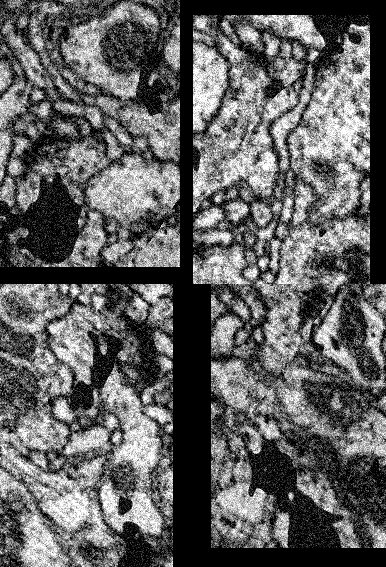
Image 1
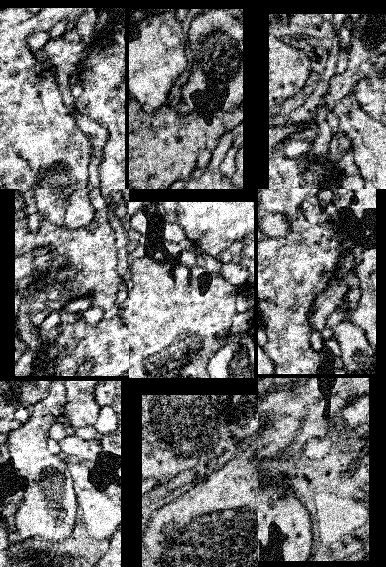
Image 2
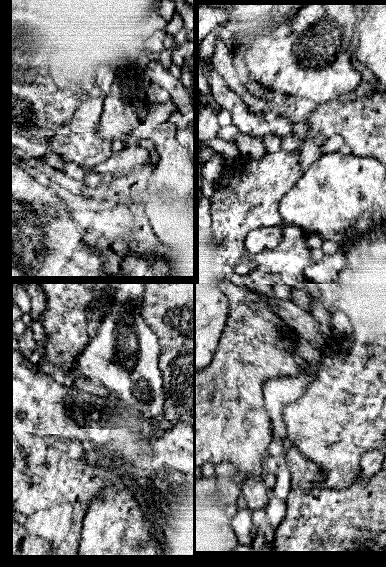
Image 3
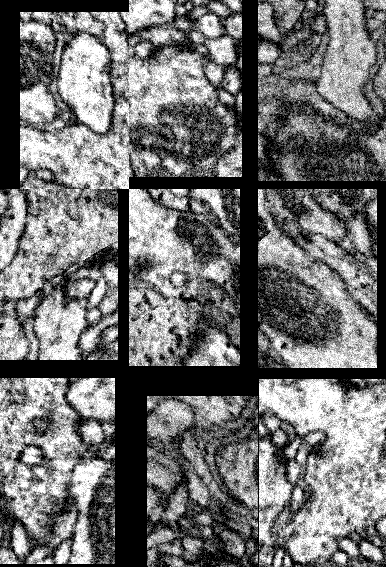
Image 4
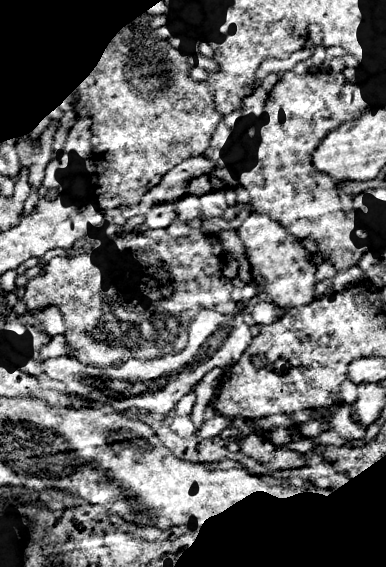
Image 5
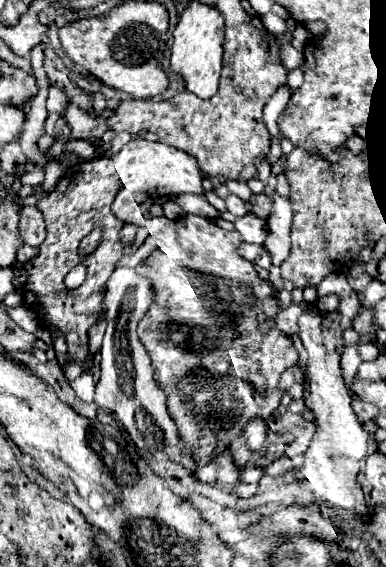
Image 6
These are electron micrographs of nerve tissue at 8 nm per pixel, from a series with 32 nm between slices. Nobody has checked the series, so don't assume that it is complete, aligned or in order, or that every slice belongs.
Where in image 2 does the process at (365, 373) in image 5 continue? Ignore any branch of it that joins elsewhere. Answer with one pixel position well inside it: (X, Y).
(343, 194)

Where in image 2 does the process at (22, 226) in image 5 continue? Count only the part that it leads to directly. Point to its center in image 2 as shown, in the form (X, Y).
(49, 512)

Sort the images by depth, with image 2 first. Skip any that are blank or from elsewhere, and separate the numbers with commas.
2, 1, 3, 6, 4, 5

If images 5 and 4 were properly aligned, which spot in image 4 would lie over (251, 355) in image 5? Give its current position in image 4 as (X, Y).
(63, 473)

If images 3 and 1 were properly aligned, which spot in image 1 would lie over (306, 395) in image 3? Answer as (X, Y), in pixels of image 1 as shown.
(303, 118)

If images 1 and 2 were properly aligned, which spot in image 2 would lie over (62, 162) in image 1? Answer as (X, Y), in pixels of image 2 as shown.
(306, 180)

